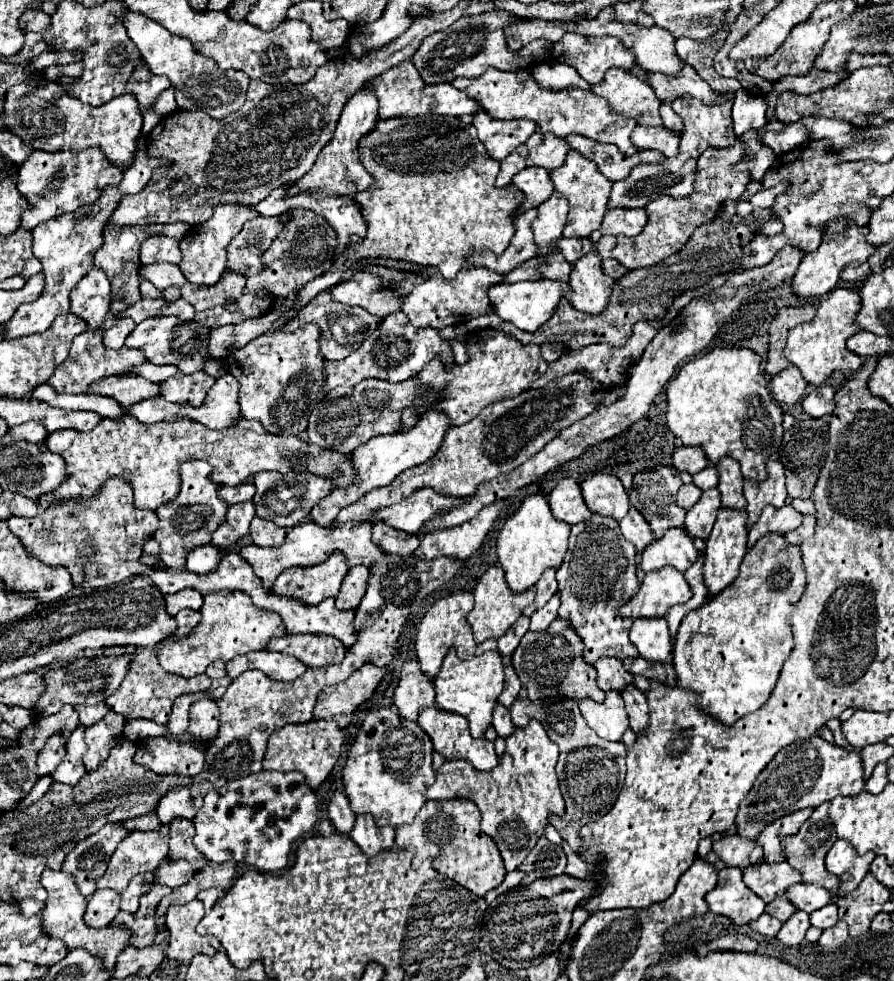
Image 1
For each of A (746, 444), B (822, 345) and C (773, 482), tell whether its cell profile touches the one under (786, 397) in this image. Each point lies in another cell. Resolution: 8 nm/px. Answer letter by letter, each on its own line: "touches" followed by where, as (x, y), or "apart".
A: touches (772, 393)
B: touches (800, 372)
C: apart

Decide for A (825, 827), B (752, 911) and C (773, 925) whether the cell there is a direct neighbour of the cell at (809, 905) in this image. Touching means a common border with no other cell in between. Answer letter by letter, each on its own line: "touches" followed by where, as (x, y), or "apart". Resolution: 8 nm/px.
A: touches (818, 885)
B: apart
C: apart

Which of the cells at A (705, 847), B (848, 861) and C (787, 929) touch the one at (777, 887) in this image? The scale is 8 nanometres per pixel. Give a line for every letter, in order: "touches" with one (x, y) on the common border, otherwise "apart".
A: apart
B: apart
C: apart

